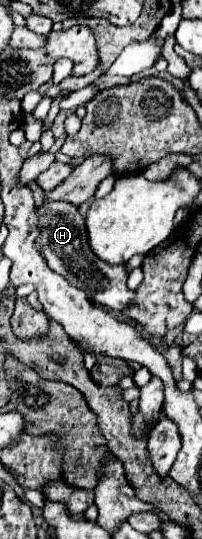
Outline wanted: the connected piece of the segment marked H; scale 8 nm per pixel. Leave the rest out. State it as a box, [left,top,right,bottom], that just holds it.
[37,200,137,312]

